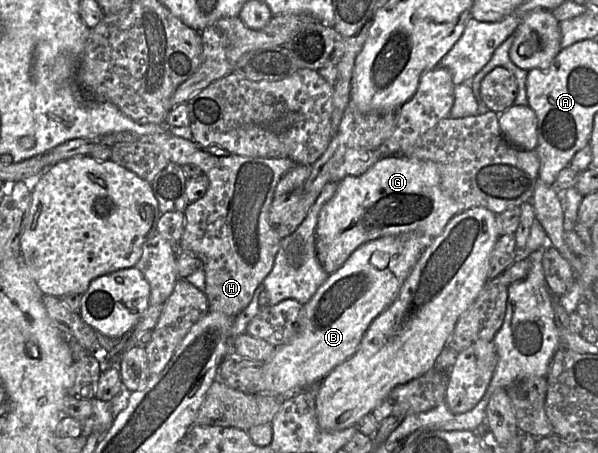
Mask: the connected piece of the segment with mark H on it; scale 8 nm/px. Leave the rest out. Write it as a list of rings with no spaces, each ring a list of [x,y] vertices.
[[[169,131],[139,135],[113,132],[64,142],[42,154],[45,169],[76,156],[87,156],[98,146],[117,143],[151,143],[159,146],[170,161],[183,166],[194,164],[209,179],[205,195],[184,210],[184,231],[178,249],[194,252],[205,271],[204,294],[209,310],[236,317],[252,300],[255,290],[272,270],[282,238],[269,221],[269,209],[280,178],[295,165],[287,157],[251,157],[230,153],[219,146],[202,146]]]

